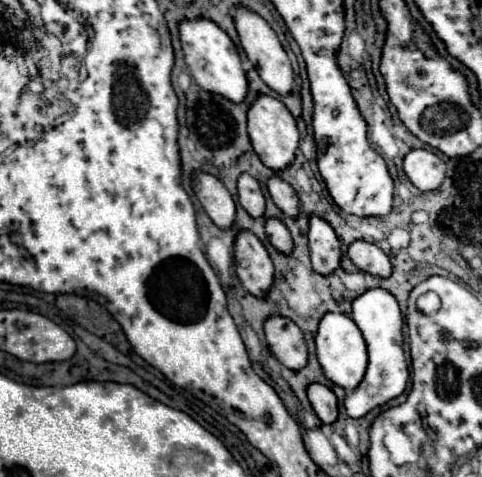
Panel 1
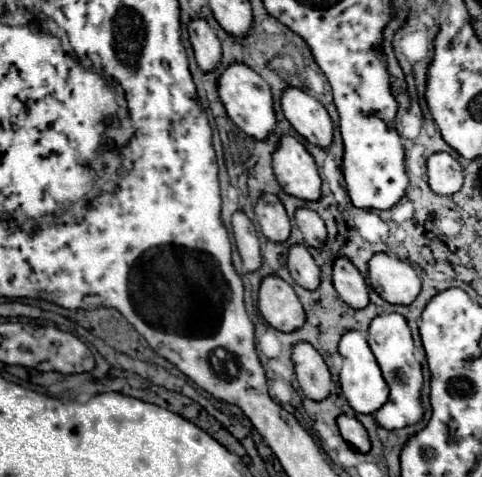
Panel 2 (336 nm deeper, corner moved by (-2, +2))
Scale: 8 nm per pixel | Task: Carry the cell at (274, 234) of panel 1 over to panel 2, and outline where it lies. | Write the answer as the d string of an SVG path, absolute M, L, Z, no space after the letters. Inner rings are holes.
M293 245L289 249L289 259L287 259L287 267L289 273L293 277L295 283L299 283L301 287L315 291L319 287L319 267L315 265L313 257L309 255L307 247L303 245Z

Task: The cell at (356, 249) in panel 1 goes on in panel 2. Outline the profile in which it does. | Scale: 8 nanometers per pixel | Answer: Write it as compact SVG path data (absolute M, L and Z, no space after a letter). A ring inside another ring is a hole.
M377 253L369 261L371 287L391 305L411 305L421 291L421 277L417 271L397 257Z

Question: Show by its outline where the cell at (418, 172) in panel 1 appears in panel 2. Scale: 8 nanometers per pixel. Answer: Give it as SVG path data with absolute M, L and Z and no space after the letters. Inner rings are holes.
M435 153L427 159L429 187L439 195L453 195L463 185L463 167L449 153Z

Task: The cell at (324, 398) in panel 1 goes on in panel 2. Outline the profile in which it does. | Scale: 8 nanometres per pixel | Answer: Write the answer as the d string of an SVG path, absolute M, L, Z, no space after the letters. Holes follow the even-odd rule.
M339 415L339 431L341 431L341 437L353 447L357 449L359 453L367 453L371 449L371 441L369 441L369 435L365 431L365 427L355 419L355 417L349 417L349 415Z

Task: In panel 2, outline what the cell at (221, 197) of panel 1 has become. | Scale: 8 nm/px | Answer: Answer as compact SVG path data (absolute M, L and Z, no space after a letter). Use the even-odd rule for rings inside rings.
M237 211L233 215L233 235L239 249L239 255L243 259L243 265L247 271L257 271L261 267L261 251L259 251L259 239L253 223L243 211Z

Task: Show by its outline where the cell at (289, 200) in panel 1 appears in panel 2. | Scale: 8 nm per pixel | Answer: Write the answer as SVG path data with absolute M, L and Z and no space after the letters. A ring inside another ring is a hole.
M303 207L303 209L297 209L295 221L297 221L297 227L301 229L301 233L305 237L305 243L309 247L321 249L323 243L327 241L327 227L325 227L323 219L315 211Z

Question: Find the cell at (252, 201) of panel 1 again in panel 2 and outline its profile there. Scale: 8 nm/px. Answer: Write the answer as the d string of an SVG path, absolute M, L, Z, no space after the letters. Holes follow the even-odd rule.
M265 193L255 205L255 217L263 235L275 243L285 243L291 235L291 223L279 197Z

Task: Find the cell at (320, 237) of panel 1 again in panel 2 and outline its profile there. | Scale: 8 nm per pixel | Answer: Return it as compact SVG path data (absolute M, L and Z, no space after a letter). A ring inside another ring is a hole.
M339 257L333 265L333 285L339 293L339 297L353 309L363 309L369 305L369 295L367 295L367 285L361 273L357 271L351 261L345 257Z

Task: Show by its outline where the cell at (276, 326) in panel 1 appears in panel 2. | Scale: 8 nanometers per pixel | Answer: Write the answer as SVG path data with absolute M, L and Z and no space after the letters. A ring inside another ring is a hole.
M297 343L293 347L293 363L297 381L307 399L323 401L331 395L331 373L313 345Z

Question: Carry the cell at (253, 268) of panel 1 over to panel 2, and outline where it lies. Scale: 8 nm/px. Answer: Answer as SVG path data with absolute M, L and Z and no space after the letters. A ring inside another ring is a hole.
M265 277L259 289L259 311L277 331L291 333L305 325L307 317L293 287L279 277Z

